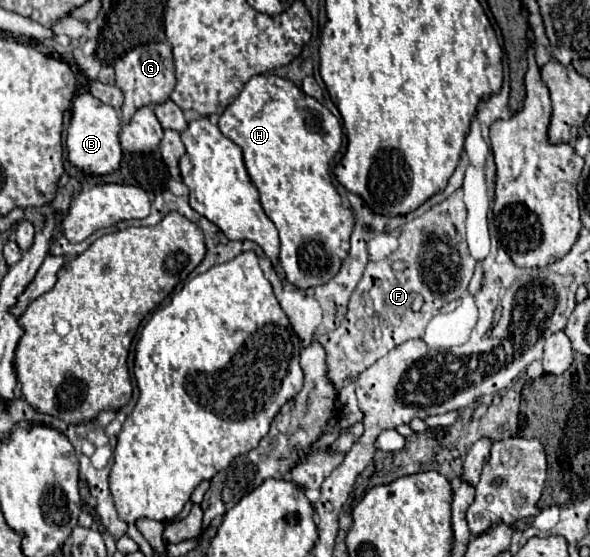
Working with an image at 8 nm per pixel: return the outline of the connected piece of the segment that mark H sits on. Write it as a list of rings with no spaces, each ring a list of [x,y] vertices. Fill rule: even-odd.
[[[257,75],[241,91],[241,95],[219,117],[221,133],[243,151],[245,169],[259,189],[261,205],[275,223],[281,237],[279,263],[291,285],[309,289],[331,281],[349,253],[349,237],[355,225],[351,207],[343,207],[341,195],[331,181],[331,161],[343,145],[343,131],[337,117],[317,99],[305,95],[291,81],[277,75]]]

